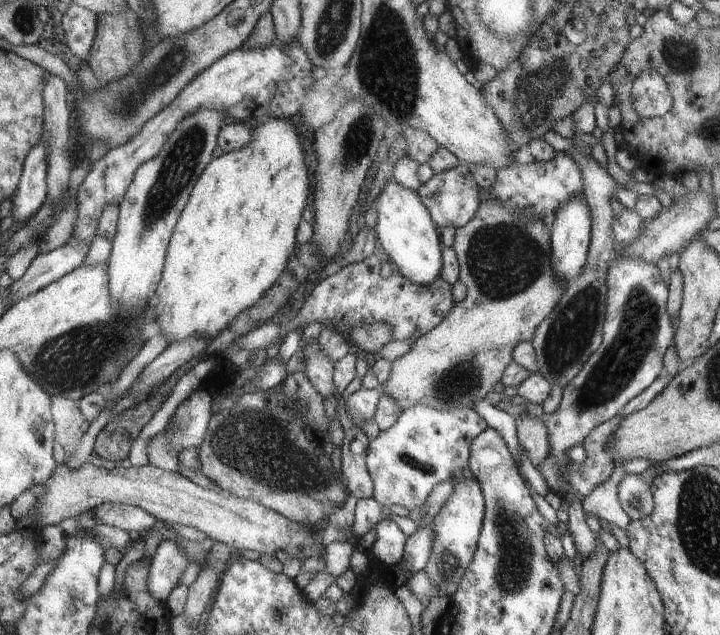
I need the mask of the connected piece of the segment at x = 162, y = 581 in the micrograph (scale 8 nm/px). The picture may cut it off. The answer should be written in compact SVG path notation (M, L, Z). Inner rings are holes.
M161 542L157 554L153 556L149 590L153 598L167 606L169 594L181 584L183 574L187 572L187 558L183 556L177 542Z

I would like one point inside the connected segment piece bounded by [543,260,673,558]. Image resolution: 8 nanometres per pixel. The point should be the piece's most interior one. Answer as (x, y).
(636, 331)

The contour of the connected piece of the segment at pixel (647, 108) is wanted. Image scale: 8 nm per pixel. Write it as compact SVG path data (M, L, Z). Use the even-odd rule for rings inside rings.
M643 70L637 74L631 88L633 110L641 118L657 118L667 112L673 102L669 84L657 70Z

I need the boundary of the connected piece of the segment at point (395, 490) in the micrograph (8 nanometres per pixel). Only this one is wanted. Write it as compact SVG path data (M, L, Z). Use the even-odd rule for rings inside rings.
M415 404L403 410L391 428L379 432L379 436L369 442L367 472L373 480L373 498L381 506L399 504L407 510L417 508L437 482L449 480L455 468L467 466L471 442L487 428L485 418L471 408L435 410Z

